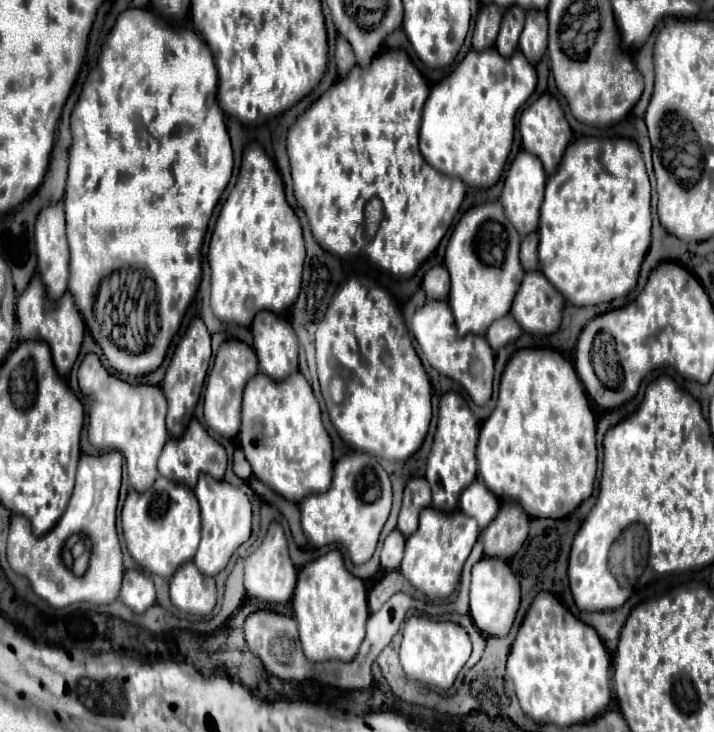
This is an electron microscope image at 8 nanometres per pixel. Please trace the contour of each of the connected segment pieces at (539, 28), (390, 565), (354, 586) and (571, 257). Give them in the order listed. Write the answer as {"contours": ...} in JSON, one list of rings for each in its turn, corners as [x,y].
{"contours":[[[[527,11],[525,27],[521,31],[519,49],[529,59],[529,63],[537,63],[547,49],[547,13],[545,11]]],[[[393,529],[381,549],[381,567],[385,571],[393,571],[399,567],[401,559],[403,559],[403,547],[405,547],[405,537],[401,535],[399,529]]],[[[329,551],[299,571],[293,593],[293,613],[299,623],[301,647],[309,661],[351,661],[357,655],[365,639],[365,621],[370,615],[367,596],[365,582],[363,585],[359,577],[353,577],[343,567],[339,551]]],[[[581,137],[567,147],[559,169],[547,179],[539,221],[539,267],[567,303],[577,307],[607,303],[635,289],[641,261],[651,243],[649,199],[649,177],[635,141]]]]}

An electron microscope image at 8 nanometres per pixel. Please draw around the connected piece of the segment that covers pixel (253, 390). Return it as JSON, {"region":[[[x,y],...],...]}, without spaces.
{"region":[[[299,371],[281,383],[261,373],[249,379],[245,385],[243,421],[237,437],[251,463],[253,475],[287,501],[299,503],[311,493],[329,489],[333,473],[331,439],[323,427],[313,389]]]}

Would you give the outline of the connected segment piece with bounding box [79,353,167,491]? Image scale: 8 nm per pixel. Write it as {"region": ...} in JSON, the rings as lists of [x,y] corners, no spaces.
{"region":[[[87,353],[79,365],[79,387],[91,399],[89,441],[95,449],[119,451],[125,457],[129,481],[135,491],[147,491],[157,479],[157,459],[167,441],[167,401],[159,387],[141,383],[129,385],[113,377],[95,353]]]}

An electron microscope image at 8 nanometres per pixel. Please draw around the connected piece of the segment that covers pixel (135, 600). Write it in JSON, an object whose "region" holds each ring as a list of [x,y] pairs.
{"region":[[[133,569],[125,571],[119,599],[135,613],[143,613],[151,605],[155,605],[155,587],[151,577],[145,577],[141,571]]]}

